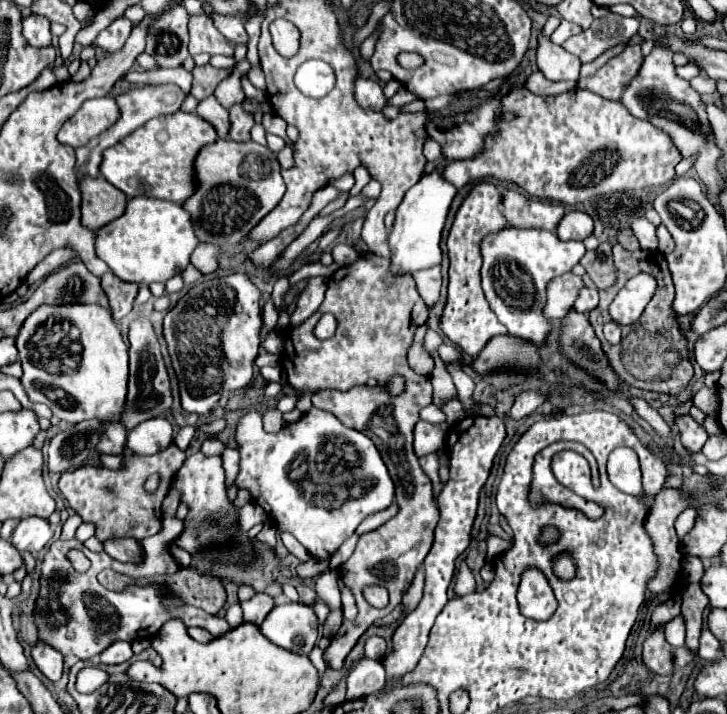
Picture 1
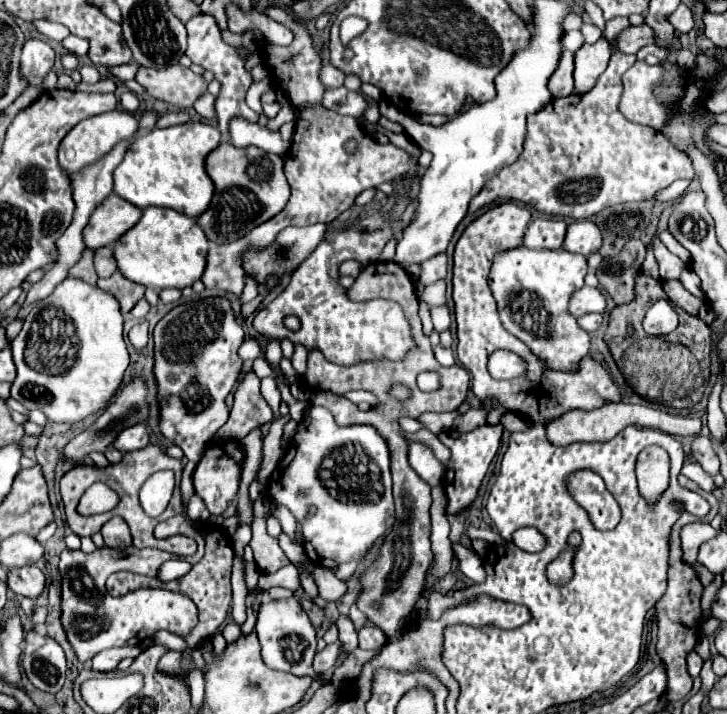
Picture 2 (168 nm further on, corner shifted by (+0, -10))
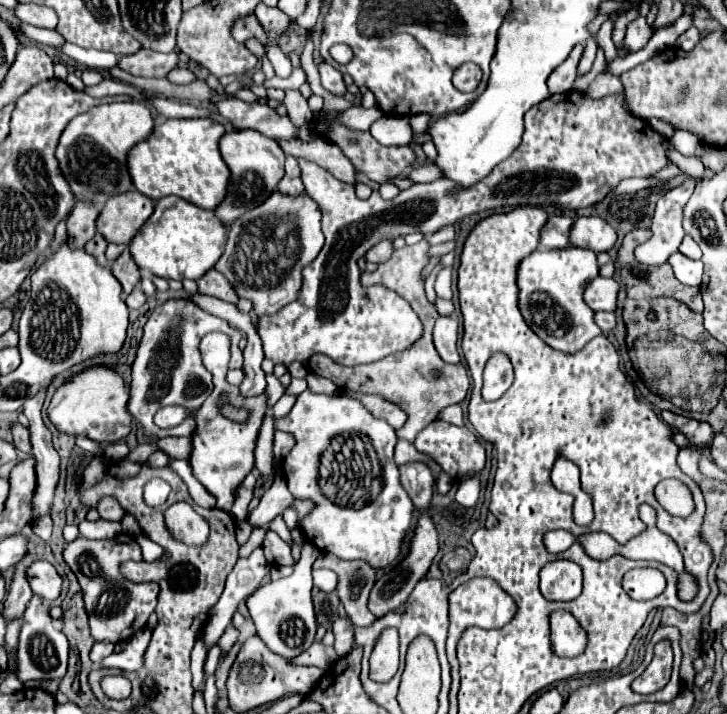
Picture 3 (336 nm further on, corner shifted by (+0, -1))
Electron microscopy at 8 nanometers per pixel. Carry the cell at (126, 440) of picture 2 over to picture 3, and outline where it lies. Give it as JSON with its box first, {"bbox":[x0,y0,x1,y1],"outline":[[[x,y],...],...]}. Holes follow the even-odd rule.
{"bbox":[47,365,131,443],"outline":[[[93,365],[63,381],[49,403],[47,415],[51,423],[67,435],[85,435],[97,443],[113,443],[129,435],[131,415],[127,411],[129,387],[123,377],[109,365]]]}

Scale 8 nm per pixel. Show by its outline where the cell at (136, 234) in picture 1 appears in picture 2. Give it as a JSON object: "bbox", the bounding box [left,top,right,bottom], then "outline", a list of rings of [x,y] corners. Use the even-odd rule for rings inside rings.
{"bbox":[113,206,209,290],"outline":[[[149,206],[143,210],[141,220],[121,236],[121,240],[113,246],[113,258],[117,262],[117,270],[127,278],[141,286],[163,290],[163,288],[179,288],[191,286],[201,278],[205,270],[209,242],[197,222],[181,212],[169,208]]]}

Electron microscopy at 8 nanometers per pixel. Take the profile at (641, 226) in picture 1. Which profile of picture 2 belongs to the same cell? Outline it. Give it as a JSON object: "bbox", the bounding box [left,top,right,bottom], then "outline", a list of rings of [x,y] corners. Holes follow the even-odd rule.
{"bbox":[649,236,685,280],"outline":[[[655,236],[649,240],[649,246],[653,248],[655,260],[657,260],[657,264],[659,264],[659,274],[661,274],[661,278],[663,278],[663,280],[679,278],[681,272],[683,272],[683,268],[685,268],[685,262],[683,262],[679,256],[671,254],[671,252],[663,246],[663,242],[661,242],[659,238],[655,238]]]}

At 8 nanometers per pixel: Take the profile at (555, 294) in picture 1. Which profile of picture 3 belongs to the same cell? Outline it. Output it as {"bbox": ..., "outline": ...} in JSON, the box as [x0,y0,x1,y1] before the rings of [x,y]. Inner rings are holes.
{"bbox":[585,277,619,311],"outline":[[[597,277],[585,289],[585,303],[593,311],[615,311],[617,293],[619,293],[619,283],[615,279]]]}

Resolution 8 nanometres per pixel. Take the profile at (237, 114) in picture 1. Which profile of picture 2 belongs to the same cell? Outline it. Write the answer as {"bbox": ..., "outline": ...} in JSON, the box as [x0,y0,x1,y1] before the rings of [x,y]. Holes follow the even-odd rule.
{"bbox":[185,14,259,140],"outline":[[[197,14],[185,24],[185,28],[189,34],[189,48],[185,54],[191,58],[193,64],[201,64],[205,70],[211,70],[215,74],[215,78],[221,82],[221,92],[217,96],[215,110],[217,110],[217,122],[219,122],[221,136],[223,136],[223,140],[229,140],[229,120],[233,120],[233,116],[245,116],[245,120],[253,120],[253,122],[259,120],[259,114],[253,112],[245,104],[245,92],[253,82],[251,74],[245,70],[245,58],[241,58],[233,46],[229,46],[221,40],[221,32],[219,32],[219,26],[213,16]]]}

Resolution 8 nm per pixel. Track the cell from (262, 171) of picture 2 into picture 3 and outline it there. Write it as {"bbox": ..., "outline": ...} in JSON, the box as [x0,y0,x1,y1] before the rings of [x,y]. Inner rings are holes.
{"bbox":[215,129,285,225],"outline":[[[235,129],[235,131],[229,131],[223,135],[221,155],[231,171],[231,179],[229,179],[229,193],[227,193],[225,201],[215,209],[215,215],[225,225],[229,225],[231,221],[239,219],[247,209],[263,203],[269,197],[269,193],[277,189],[277,183],[281,181],[281,177],[285,173],[283,171],[285,153],[273,139],[265,139],[265,135],[261,135],[259,131]]]}

